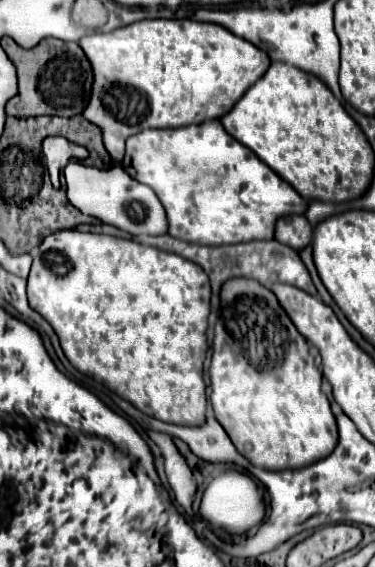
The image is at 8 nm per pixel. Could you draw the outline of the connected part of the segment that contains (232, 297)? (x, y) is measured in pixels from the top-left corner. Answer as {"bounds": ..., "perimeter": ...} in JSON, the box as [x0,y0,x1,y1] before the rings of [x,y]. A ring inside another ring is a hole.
{"bounds":[211,279,337,471],"perimeter":[[[231,279],[221,289],[221,317],[215,325],[211,357],[211,405],[217,421],[241,455],[255,467],[281,471],[301,469],[325,459],[337,445],[337,423],[321,393],[323,375],[309,355],[307,341],[295,329],[275,295],[253,279]]]}

